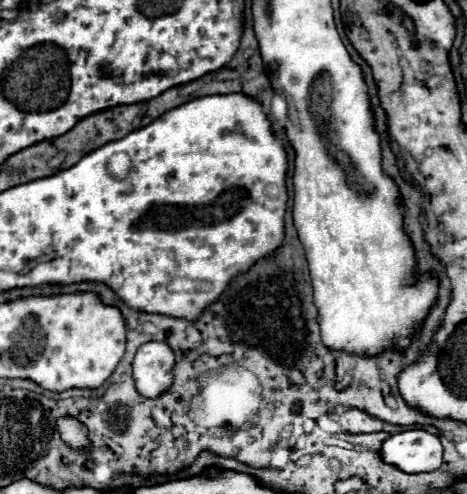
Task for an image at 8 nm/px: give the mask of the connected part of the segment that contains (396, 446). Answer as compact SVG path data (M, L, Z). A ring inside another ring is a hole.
M406 430L384 440L380 460L406 474L432 472L442 464L442 444L426 430Z

